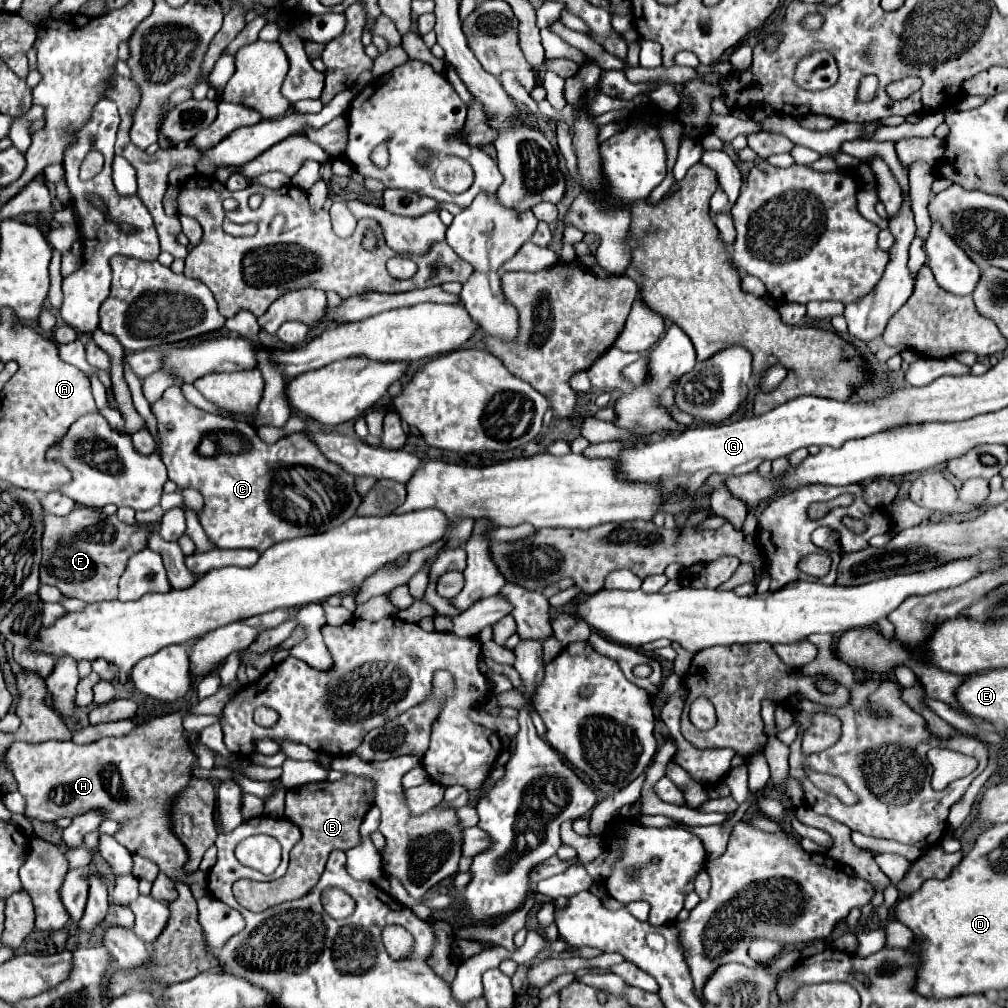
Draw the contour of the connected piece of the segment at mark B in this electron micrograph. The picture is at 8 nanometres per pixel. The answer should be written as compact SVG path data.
M344 775L340 781L324 781L324 783L308 783L296 789L286 791L286 811L284 815L296 823L302 831L302 839L292 847L290 851L290 865L286 875L280 879L258 883L258 881L236 881L232 890L238 903L250 911L264 911L272 905L294 901L304 895L308 895L326 865L328 855L334 849L352 849L360 841L358 827L366 815L366 811L372 807L374 795L372 795L372 783L368 779L360 779L354 775Z

